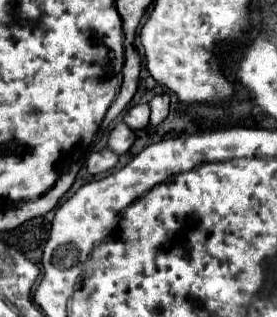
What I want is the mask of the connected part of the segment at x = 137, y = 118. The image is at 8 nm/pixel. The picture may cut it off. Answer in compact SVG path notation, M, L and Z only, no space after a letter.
M134 105L124 115L124 123L134 131L144 129L148 125L148 119L150 119L150 107L148 105Z

